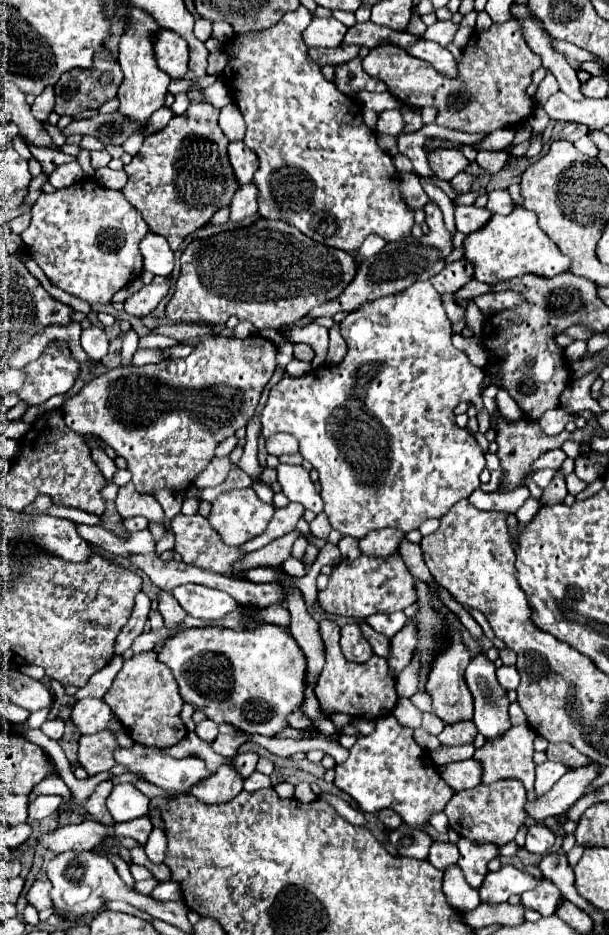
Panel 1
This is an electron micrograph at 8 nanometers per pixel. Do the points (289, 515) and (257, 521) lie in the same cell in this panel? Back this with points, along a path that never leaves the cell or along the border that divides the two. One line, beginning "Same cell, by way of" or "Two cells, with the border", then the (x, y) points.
Two cells, with the border (239, 546), (264, 533), (265, 530), (268, 528), (268, 524), (274, 517), (274, 514), (276, 513), (277, 509)

